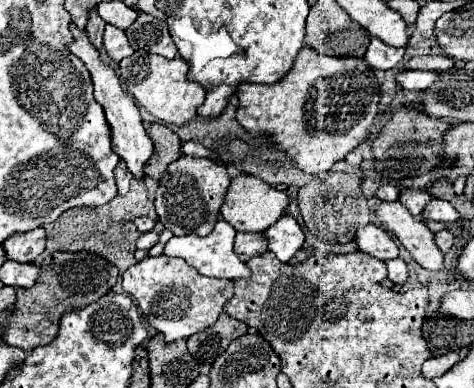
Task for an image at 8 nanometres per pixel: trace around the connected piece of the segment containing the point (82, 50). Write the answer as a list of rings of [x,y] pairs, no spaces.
[[[71,24],[71,32],[73,32],[73,44],[69,46],[69,50],[83,60],[83,64],[87,66],[91,78],[93,78],[93,84],[95,84],[95,100],[103,106],[105,110],[105,116],[107,116],[107,122],[111,126],[111,132],[113,132],[113,152],[119,154],[121,160],[125,160],[129,172],[137,178],[137,180],[143,180],[145,178],[145,164],[149,162],[149,156],[153,156],[153,144],[151,144],[151,138],[147,136],[145,128],[143,128],[143,120],[141,120],[141,114],[133,102],[133,98],[129,94],[123,92],[121,88],[121,82],[115,74],[115,70],[107,64],[101,62],[99,58],[99,52],[89,44],[87,40],[87,32],[79,32],[73,24]]]

